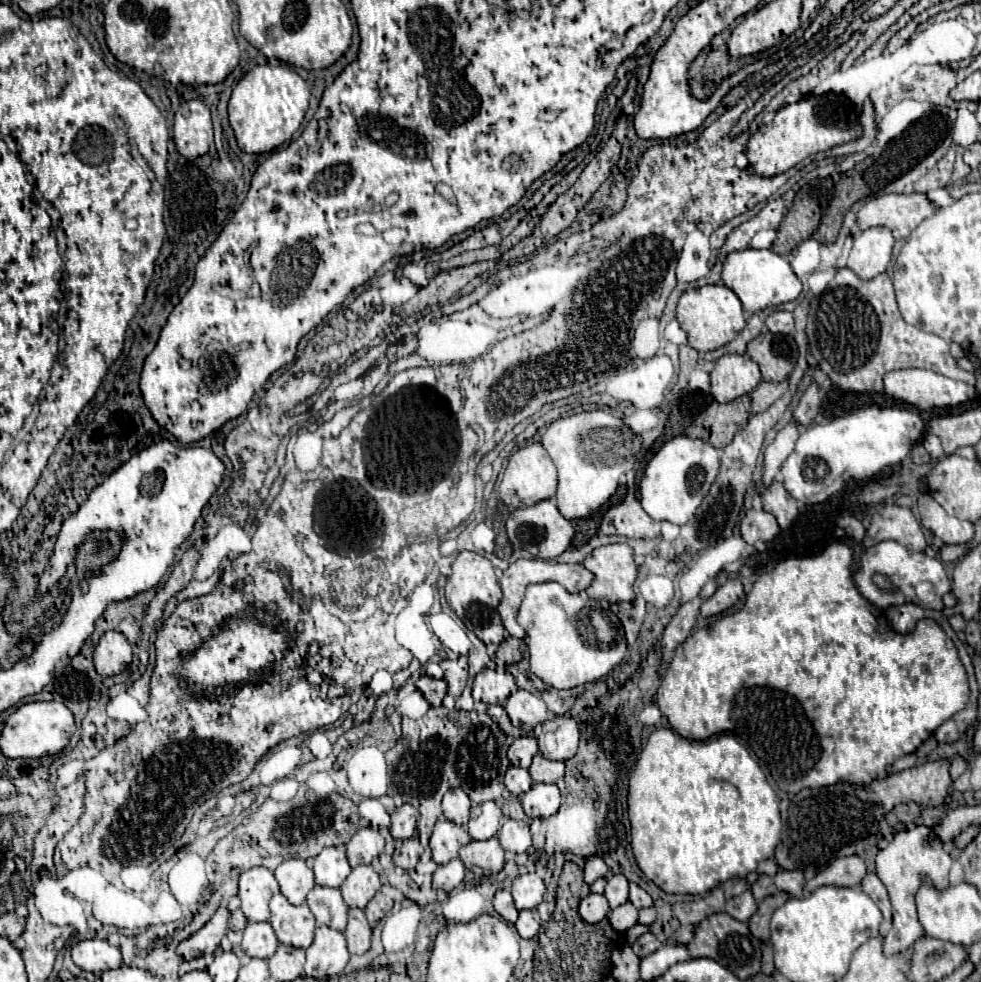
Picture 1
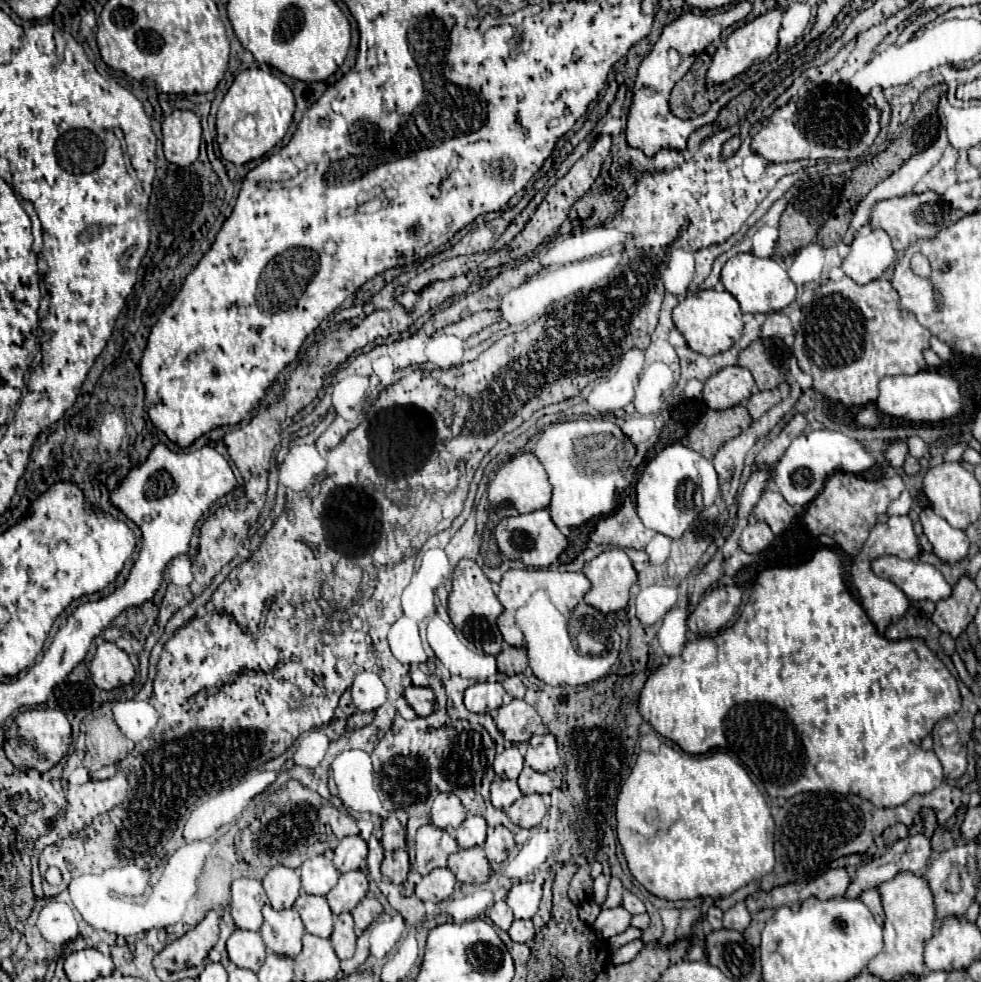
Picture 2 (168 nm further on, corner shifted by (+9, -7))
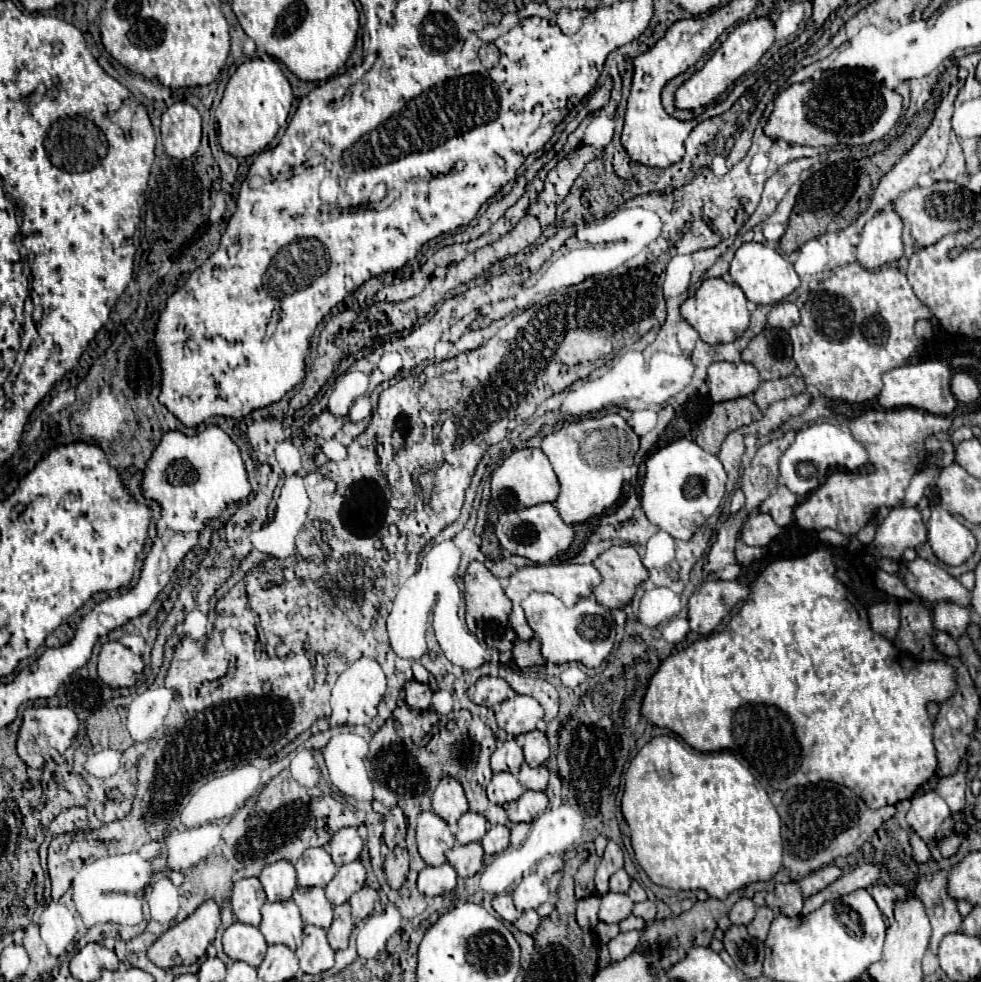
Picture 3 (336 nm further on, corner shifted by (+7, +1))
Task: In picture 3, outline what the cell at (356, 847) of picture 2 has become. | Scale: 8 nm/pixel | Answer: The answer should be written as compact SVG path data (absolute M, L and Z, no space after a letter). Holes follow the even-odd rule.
M342 828L330 840L330 854L336 866L344 866L360 858L364 840L358 834L358 828Z

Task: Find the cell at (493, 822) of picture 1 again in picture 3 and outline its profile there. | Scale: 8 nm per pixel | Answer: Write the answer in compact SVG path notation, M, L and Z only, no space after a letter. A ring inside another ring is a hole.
M466 812L456 826L456 840L460 844L478 842L486 834L486 818L476 812Z

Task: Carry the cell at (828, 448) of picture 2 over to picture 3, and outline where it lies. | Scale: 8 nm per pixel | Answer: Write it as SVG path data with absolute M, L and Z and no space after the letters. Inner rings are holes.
M814 422L810 426L804 426L796 432L796 440L790 444L790 448L780 458L780 478L784 486L798 494L808 496L814 492L828 476L832 468L842 470L858 470L868 462L868 452L864 452L864 446L852 438L852 434L846 428L828 424L828 422Z

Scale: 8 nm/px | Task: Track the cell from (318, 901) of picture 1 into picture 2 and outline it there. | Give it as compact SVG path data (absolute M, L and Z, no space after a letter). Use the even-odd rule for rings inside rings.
M300 894L294 902L294 908L298 910L304 922L306 932L320 938L328 938L332 934L332 912L324 896Z

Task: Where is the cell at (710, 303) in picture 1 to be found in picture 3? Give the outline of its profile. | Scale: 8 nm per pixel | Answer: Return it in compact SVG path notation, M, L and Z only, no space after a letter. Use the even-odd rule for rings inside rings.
M706 278L694 296L686 298L680 306L682 318L700 334L706 344L724 344L740 338L750 324L750 312L746 308L748 300L738 284L724 282L722 278Z

